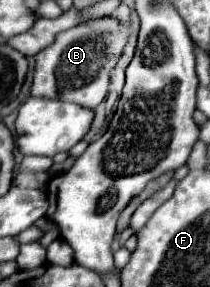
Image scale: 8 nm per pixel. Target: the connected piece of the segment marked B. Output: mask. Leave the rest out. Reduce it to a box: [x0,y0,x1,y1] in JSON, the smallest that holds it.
[32,18,128,110]

